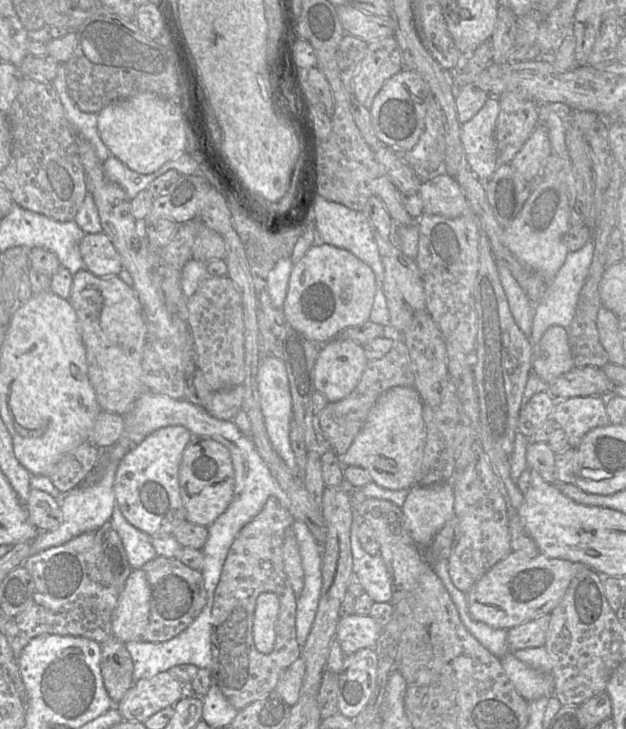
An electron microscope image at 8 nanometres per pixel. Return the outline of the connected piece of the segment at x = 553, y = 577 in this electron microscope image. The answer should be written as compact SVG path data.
M511 551L466 593L469 613L476 621L505 630L551 614L564 597L573 577L584 567L582 563L547 558L541 553L530 558L522 551Z

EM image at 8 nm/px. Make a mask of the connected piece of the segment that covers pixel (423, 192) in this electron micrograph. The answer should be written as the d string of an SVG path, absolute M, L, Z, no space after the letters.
M447 173L435 174L428 180L422 180L418 195L423 213L426 214L455 218L470 211L460 185Z

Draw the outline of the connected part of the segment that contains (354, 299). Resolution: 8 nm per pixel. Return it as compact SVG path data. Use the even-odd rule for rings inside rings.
M314 243L293 265L282 312L289 325L307 339L327 342L345 328L368 320L375 292L374 274L367 264L346 249L326 243Z

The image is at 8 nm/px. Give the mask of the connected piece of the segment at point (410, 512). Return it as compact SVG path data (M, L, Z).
M451 482L412 486L401 506L406 528L420 549L426 549L435 534L454 516L454 489Z

